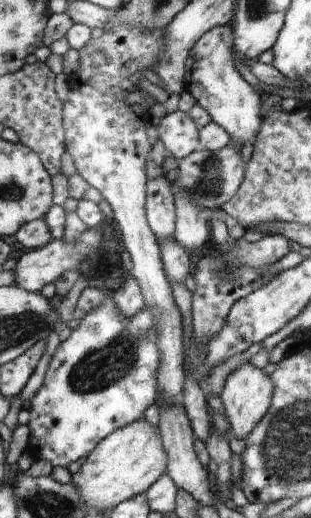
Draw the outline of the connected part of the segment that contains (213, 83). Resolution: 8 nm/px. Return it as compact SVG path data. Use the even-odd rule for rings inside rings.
M216 26L209 29L192 46L185 61L185 89L192 94L195 103L201 105L211 117L211 121L224 128L231 137L232 144L241 147L247 141L255 142L261 126L260 109L265 96L257 92L244 78L232 59L232 26Z

